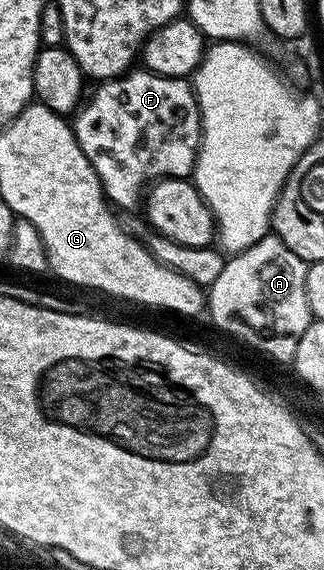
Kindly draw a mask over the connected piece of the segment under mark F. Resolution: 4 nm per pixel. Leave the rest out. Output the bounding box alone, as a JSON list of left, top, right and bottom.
[74,69,203,211]

